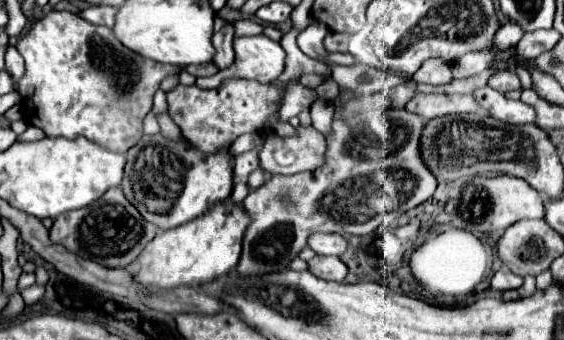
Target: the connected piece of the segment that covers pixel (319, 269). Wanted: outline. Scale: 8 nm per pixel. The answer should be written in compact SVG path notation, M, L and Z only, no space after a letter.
M314 256L310 262L308 262L308 270L316 276L316 278L322 278L322 280L334 280L334 282L342 282L348 268L346 264L336 258L336 256Z

